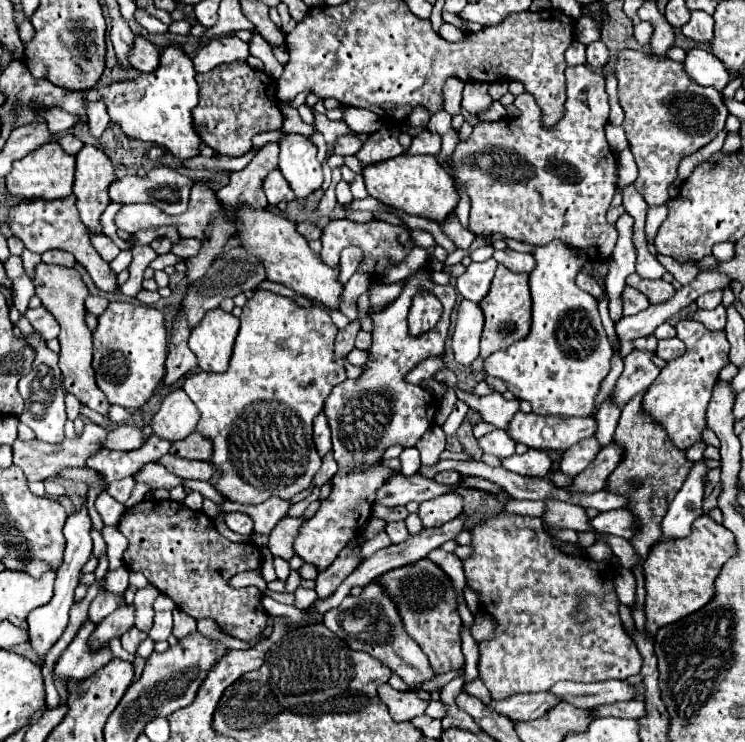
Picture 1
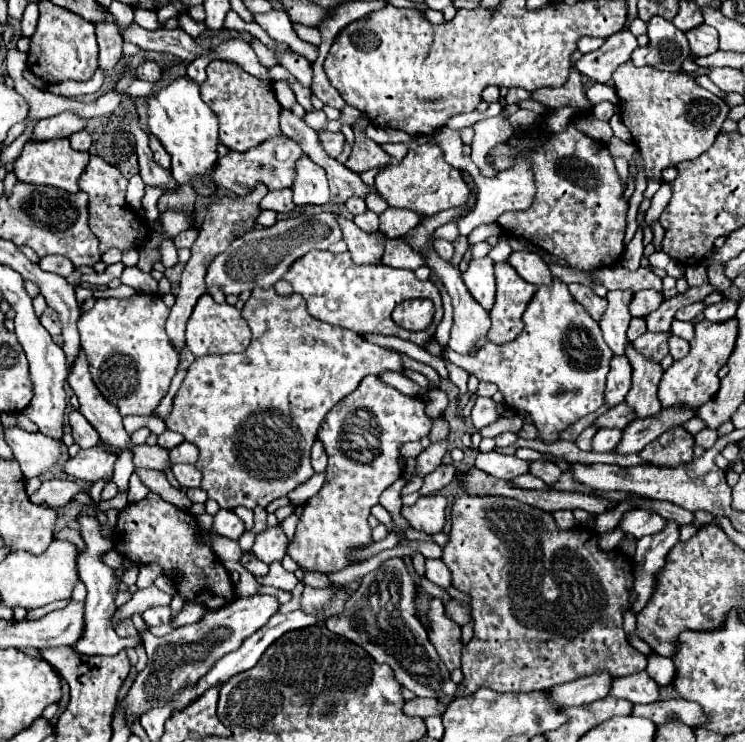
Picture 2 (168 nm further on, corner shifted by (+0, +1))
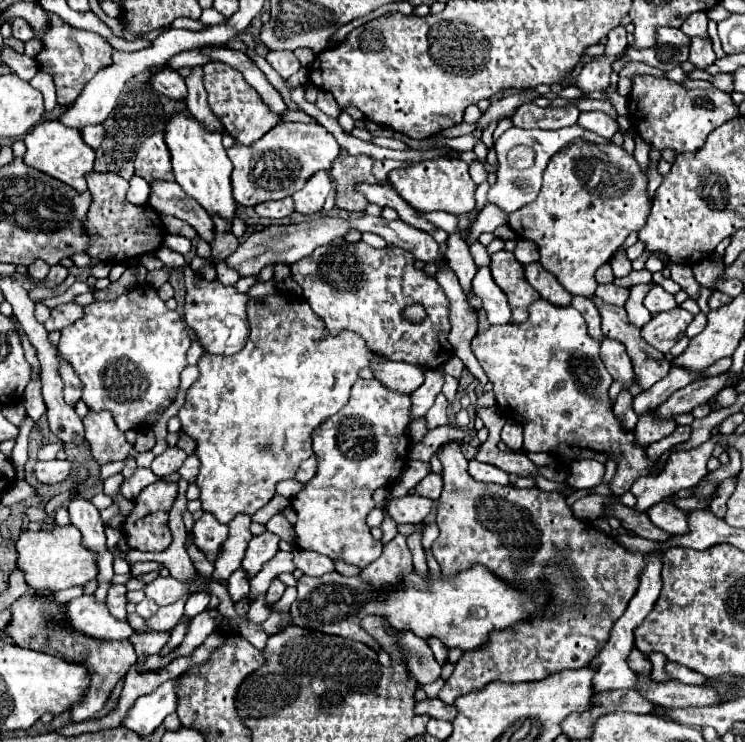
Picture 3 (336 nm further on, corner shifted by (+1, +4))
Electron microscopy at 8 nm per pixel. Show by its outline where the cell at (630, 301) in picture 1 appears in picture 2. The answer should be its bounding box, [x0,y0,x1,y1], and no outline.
[630,289,664,317]

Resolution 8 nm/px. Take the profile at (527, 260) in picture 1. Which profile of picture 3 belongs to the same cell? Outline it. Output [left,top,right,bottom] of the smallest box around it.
[525,262,573,306]

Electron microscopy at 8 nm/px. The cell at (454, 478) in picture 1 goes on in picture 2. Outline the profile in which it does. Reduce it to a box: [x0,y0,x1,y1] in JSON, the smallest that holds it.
[420,465,456,495]

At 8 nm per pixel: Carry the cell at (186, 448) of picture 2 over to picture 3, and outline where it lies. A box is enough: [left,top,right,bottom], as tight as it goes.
[151,448,187,478]

